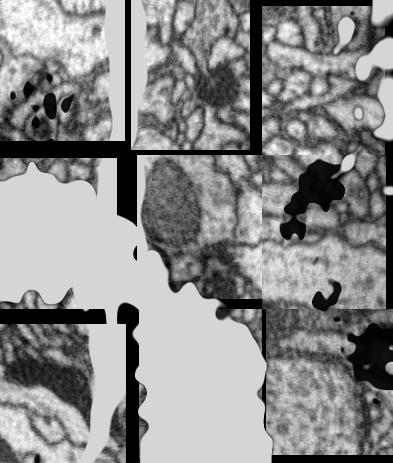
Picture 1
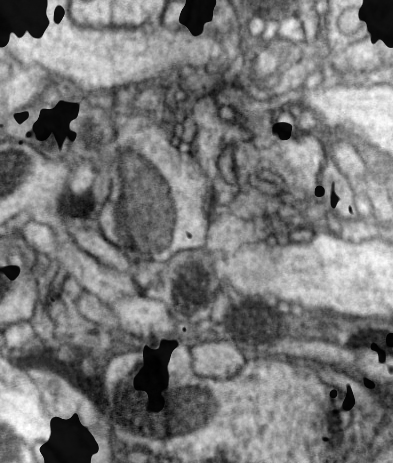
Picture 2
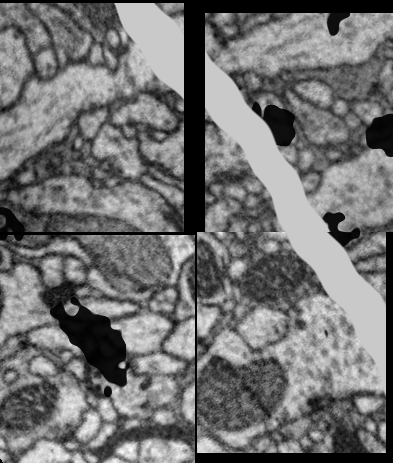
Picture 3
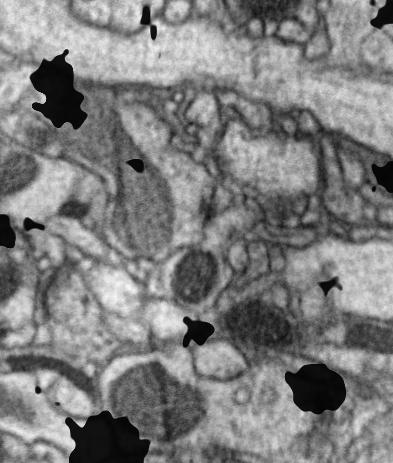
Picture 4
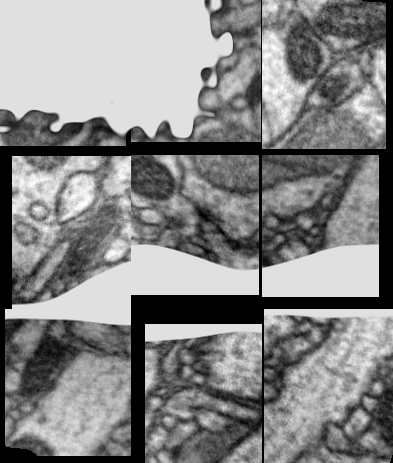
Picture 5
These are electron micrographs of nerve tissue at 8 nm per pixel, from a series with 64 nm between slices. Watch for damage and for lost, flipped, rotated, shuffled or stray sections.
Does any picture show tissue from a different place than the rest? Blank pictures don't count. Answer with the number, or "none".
none

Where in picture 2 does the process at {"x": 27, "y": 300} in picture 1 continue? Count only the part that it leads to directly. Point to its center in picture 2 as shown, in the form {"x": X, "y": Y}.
{"x": 74, "y": 290}

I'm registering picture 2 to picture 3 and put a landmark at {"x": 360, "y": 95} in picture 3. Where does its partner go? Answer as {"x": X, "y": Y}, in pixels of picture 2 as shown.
{"x": 386, "y": 191}

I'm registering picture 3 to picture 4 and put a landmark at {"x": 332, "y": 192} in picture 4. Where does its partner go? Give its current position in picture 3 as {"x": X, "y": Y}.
{"x": 312, "y": 127}

